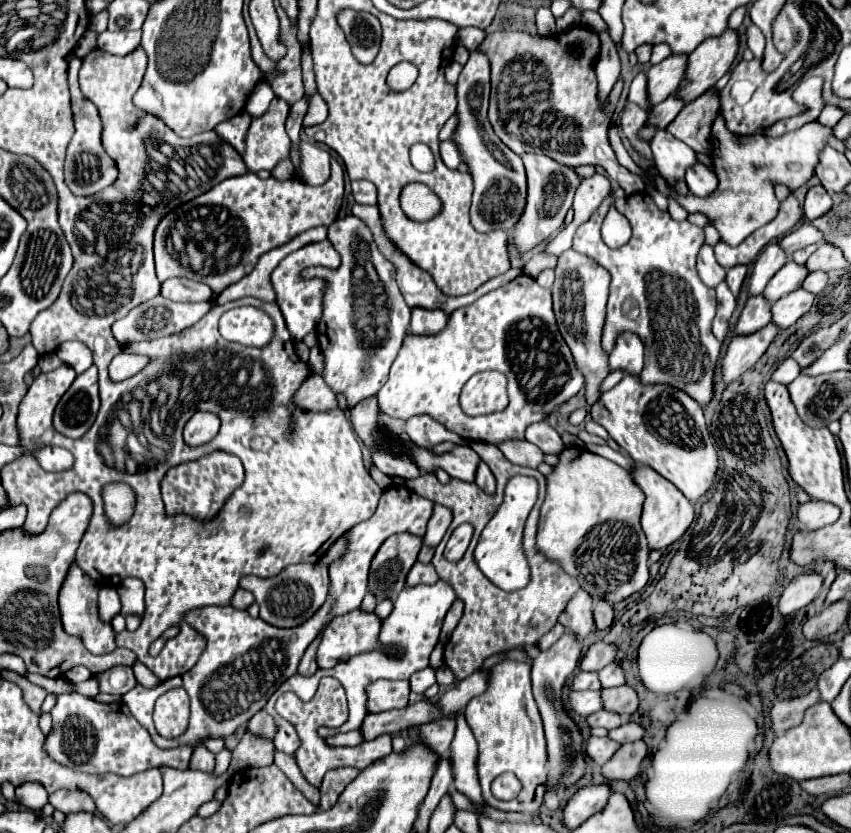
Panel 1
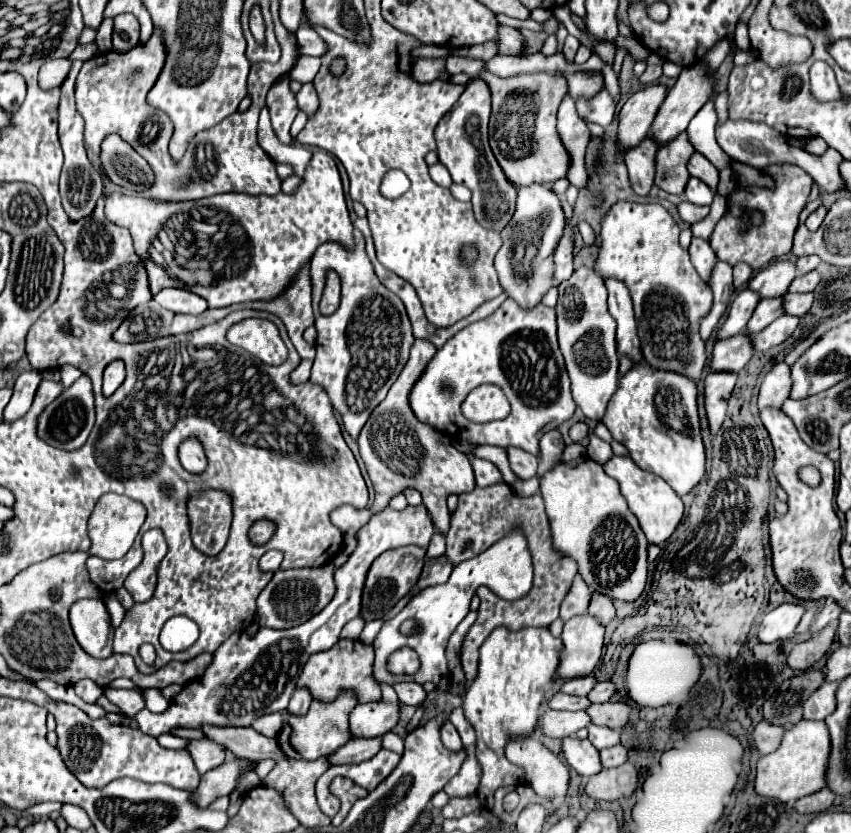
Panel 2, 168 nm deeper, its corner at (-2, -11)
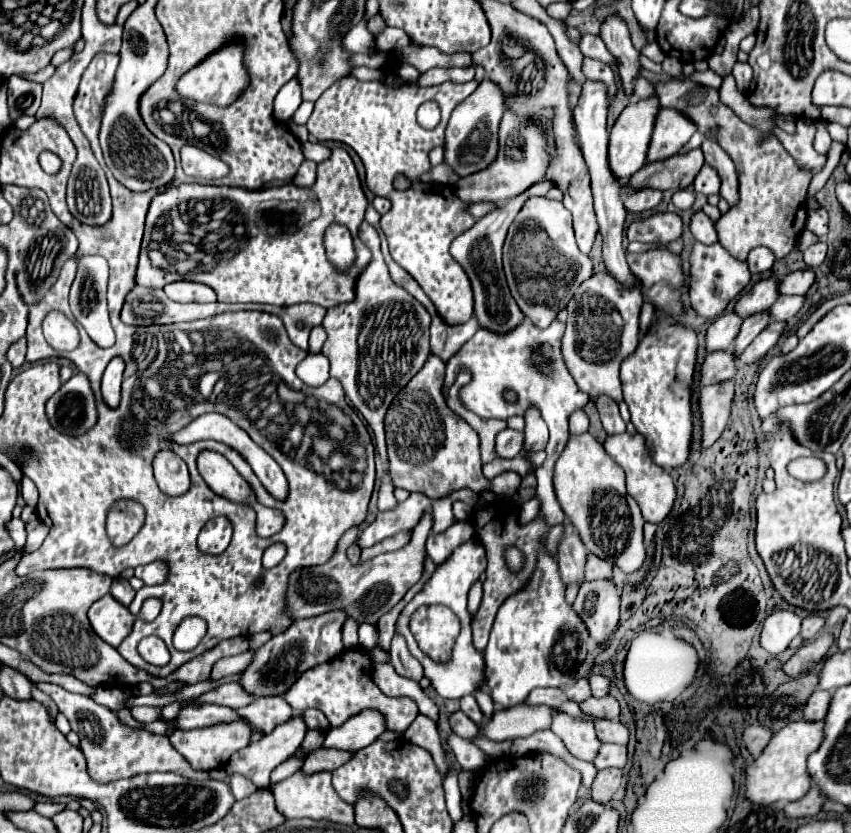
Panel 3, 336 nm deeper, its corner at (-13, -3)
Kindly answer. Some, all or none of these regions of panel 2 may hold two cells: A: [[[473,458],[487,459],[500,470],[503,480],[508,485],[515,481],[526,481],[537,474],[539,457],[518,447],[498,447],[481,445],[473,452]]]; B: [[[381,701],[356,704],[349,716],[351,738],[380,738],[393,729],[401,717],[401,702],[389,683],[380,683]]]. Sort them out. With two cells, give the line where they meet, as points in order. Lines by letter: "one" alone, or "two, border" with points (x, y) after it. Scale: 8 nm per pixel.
A: two, border (507, 449), (508, 466), (519, 479)
B: one

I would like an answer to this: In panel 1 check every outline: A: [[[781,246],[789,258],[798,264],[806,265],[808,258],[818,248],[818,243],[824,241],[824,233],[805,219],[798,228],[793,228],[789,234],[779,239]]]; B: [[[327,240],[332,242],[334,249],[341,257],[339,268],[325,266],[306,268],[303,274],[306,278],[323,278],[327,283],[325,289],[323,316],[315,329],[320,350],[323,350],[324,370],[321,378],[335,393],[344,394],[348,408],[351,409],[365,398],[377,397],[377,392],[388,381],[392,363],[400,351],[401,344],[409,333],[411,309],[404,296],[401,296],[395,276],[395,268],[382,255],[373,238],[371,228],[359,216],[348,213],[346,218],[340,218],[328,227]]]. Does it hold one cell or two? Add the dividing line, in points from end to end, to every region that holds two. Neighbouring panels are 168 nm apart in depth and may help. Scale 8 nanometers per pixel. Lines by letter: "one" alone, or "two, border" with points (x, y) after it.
A: two, border (817, 245), (811, 243), (798, 248), (790, 257)
B: one

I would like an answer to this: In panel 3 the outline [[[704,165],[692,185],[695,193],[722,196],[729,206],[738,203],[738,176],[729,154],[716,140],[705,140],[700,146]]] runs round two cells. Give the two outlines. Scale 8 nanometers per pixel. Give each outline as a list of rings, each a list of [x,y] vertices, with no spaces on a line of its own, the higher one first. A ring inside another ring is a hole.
[[[705,140],[700,148],[704,155],[704,164],[713,167],[720,176],[721,185],[718,196],[725,198],[729,206],[736,206],[738,203],[738,176],[729,154],[718,146],[716,140]]]
[[[704,164],[693,183],[695,193],[702,193],[705,196],[718,196],[720,190],[720,176],[710,165]]]

